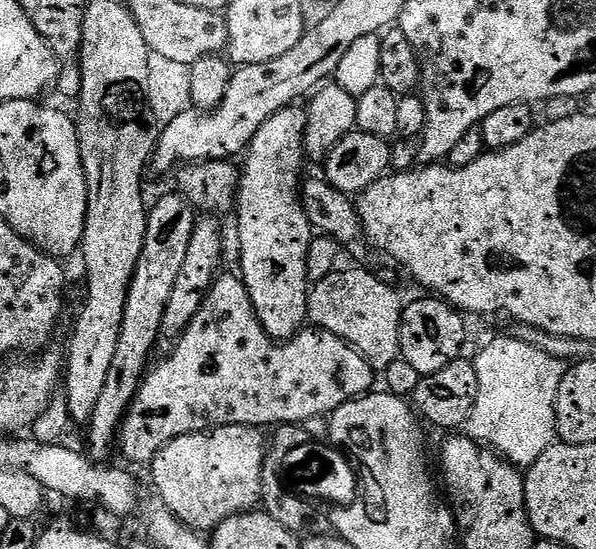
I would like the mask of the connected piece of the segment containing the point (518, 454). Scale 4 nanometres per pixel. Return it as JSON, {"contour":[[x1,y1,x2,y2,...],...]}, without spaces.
{"contour":[[513,337,492,340,478,356,473,356,472,362,478,378,478,396,468,424,469,438,483,447,489,447,519,469,530,468,556,442,558,390,566,376,567,364,544,349,536,349,536,345,528,345,524,340]]}

